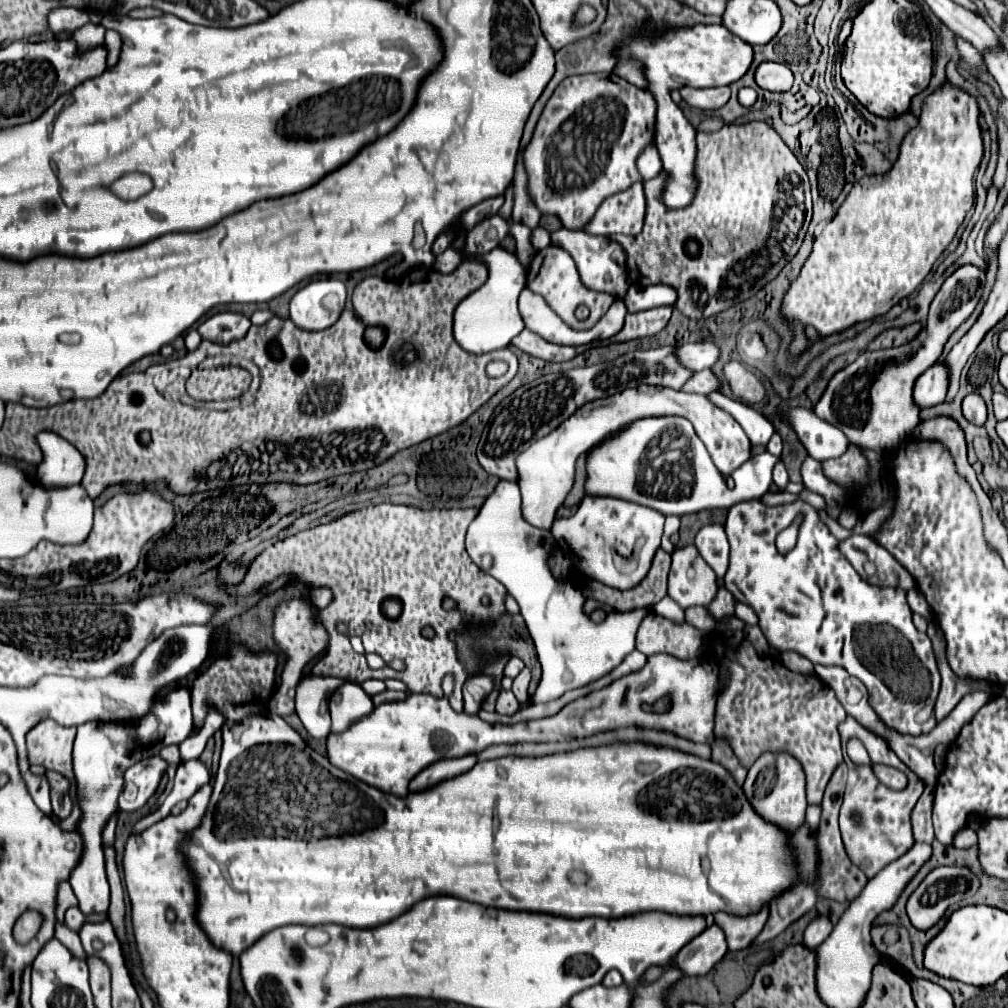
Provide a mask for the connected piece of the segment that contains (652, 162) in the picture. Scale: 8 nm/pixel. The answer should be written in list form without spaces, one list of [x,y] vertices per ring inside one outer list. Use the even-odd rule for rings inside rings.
[[[649,143],[647,151],[643,151],[643,155],[639,155],[637,167],[639,167],[639,175],[643,175],[643,181],[649,181],[659,175],[663,165],[659,159],[659,151],[655,151],[655,143]]]

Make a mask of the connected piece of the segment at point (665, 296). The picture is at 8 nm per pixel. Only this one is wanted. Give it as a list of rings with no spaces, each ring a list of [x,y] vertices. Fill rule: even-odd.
[[[631,285],[625,295],[625,305],[629,313],[637,313],[659,305],[673,305],[675,299],[677,299],[675,289],[667,285],[649,285],[649,287]]]

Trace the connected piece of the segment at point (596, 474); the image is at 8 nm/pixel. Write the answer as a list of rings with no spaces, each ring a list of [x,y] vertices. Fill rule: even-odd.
[[[649,417],[649,419],[639,419],[639,421],[631,423],[625,431],[603,441],[599,447],[595,447],[591,451],[591,455],[587,459],[585,493],[633,501],[639,505],[647,505],[663,515],[679,515],[681,517],[681,515],[697,513],[703,509],[729,509],[741,501],[761,499],[761,495],[767,493],[771,487],[771,471],[773,471],[775,463],[777,463],[777,457],[773,457],[767,451],[761,451],[733,471],[733,475],[731,475],[733,483],[725,483],[725,477],[713,467],[705,445],[695,435],[693,425],[687,419],[683,419],[683,417]]]

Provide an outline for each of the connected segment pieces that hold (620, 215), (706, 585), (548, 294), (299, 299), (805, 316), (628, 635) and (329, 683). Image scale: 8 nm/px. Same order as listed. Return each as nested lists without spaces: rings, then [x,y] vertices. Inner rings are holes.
[[[635,183],[629,187],[629,191],[607,197],[591,217],[591,223],[583,227],[583,231],[589,235],[637,235],[643,229],[643,217],[643,183]]]
[[[695,545],[673,551],[669,573],[669,597],[683,609],[691,605],[709,605],[715,599],[717,575],[707,567]]]
[[[547,247],[543,251],[537,251],[535,253],[535,259],[533,263],[529,265],[527,269],[527,287],[539,295],[545,297],[545,301],[549,303],[549,307],[567,323],[571,325],[573,329],[589,329],[591,325],[595,325],[603,315],[605,311],[611,307],[613,303],[613,295],[609,293],[599,293],[599,291],[593,291],[593,289],[587,289],[583,287],[581,279],[579,279],[579,273],[577,273],[577,267],[575,267],[575,261],[571,259],[571,255],[567,255],[567,251],[559,249],[559,247]],[[585,303],[591,311],[589,319],[585,321],[579,321],[575,317],[575,309],[577,305]],[[575,325],[581,325],[581,327],[575,327]],[[585,325],[585,327],[583,327]]]
[[[335,277],[313,281],[293,295],[289,319],[307,331],[327,329],[339,319],[346,299],[347,289],[343,281]]]
[[[945,81],[939,91],[925,99],[919,123],[905,135],[893,167],[885,175],[861,177],[853,185],[845,203],[839,207],[833,221],[819,237],[815,237],[813,251],[805,261],[801,275],[791,283],[783,299],[783,315],[793,319],[795,329],[791,355],[799,355],[809,347],[809,341],[803,335],[807,325],[813,325],[819,335],[839,333],[857,321],[871,321],[885,315],[895,305],[895,295],[899,291],[907,297],[923,283],[973,205],[973,175],[981,163],[981,157],[983,139],[979,129],[977,99],[965,89]]]
[[[501,481],[495,487],[467,531],[469,557],[477,567],[493,575],[509,593],[513,593],[523,619],[527,619],[527,629],[543,667],[543,677],[531,703],[557,699],[565,691],[583,687],[617,667],[623,657],[635,649],[635,633],[643,615],[649,613],[647,607],[641,607],[639,611],[614,611],[603,622],[593,623],[589,615],[583,613],[585,599],[581,591],[571,581],[557,581],[551,575],[547,567],[547,547],[551,547],[551,543],[547,541],[553,539],[549,537],[549,533],[531,527],[523,519],[519,485],[511,481]]]
[[[303,677],[297,685],[297,715],[303,721],[311,737],[323,739],[331,731],[329,717],[329,697],[343,685],[343,679],[337,677]]]

